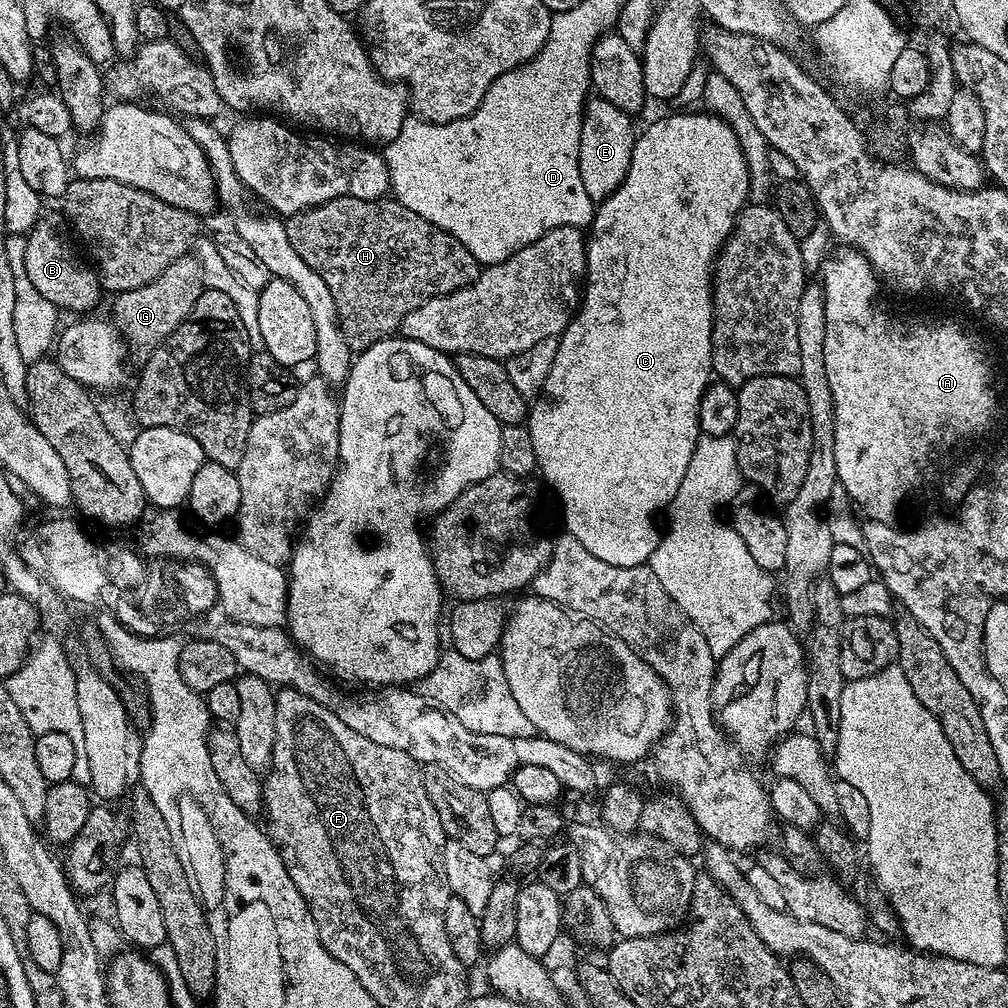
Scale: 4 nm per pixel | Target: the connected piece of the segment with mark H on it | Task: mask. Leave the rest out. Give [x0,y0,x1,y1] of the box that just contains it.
[284,198,482,354]

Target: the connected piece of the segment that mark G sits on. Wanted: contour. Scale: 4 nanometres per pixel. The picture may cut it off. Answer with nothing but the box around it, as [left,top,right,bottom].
[112,254,204,362]

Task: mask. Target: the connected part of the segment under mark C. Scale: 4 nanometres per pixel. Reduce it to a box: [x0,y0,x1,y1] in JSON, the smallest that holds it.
[526,110,749,567]

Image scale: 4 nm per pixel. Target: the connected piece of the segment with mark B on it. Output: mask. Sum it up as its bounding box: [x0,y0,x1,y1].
[23,218,102,314]

